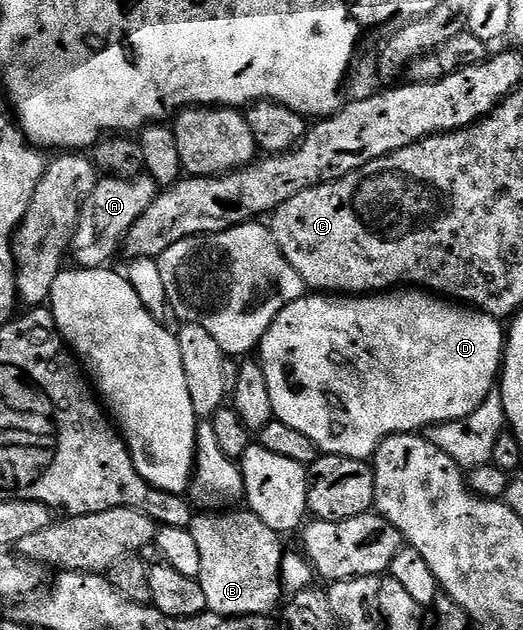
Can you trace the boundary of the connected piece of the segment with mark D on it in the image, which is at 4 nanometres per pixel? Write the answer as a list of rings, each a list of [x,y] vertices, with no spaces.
[[[391,290],[386,294],[305,294],[300,300],[294,300],[269,326],[263,335],[263,341],[257,349],[259,365],[265,370],[265,386],[269,386],[269,398],[273,398],[275,419],[301,430],[305,438],[315,443],[320,453],[329,456],[348,456],[358,460],[370,461],[379,444],[386,436],[415,434],[432,425],[449,423],[473,414],[479,404],[496,387],[501,376],[501,365],[505,355],[505,328],[494,316],[487,316],[470,306],[460,306],[448,302],[426,290]]]

